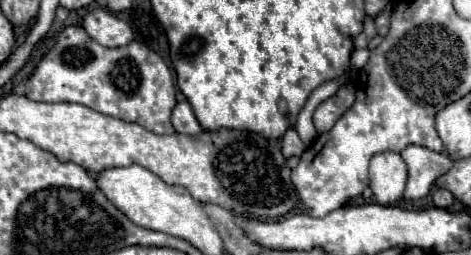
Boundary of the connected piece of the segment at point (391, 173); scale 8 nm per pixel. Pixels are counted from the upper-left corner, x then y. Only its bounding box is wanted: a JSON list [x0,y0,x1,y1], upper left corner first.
[369,152,407,204]

